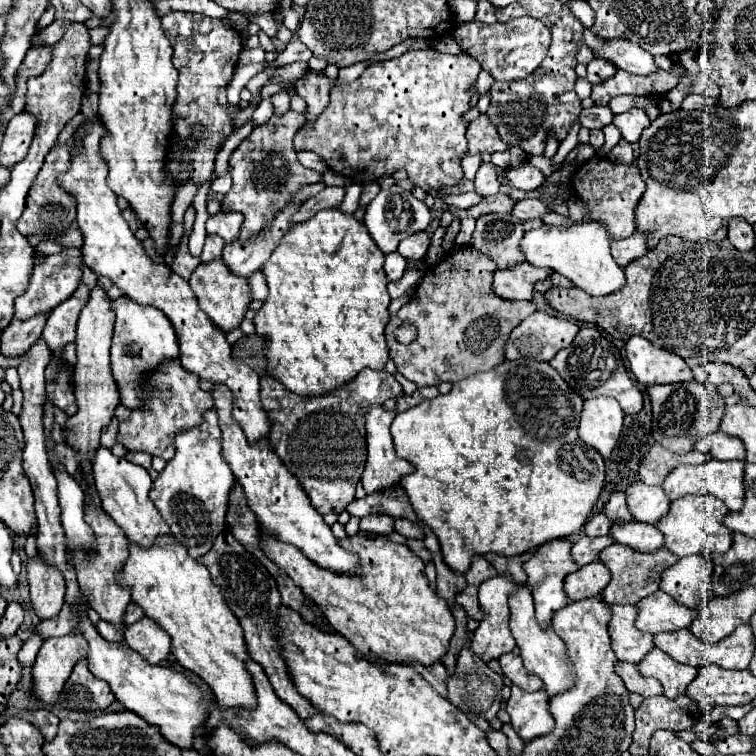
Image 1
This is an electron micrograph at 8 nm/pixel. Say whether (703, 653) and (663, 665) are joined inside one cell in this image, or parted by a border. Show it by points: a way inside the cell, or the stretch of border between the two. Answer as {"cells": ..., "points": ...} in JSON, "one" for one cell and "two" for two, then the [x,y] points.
{"cells":"two","points":[[655,647],[660,648],[665,654],[671,656],[675,662],[694,666],[698,669]]}

